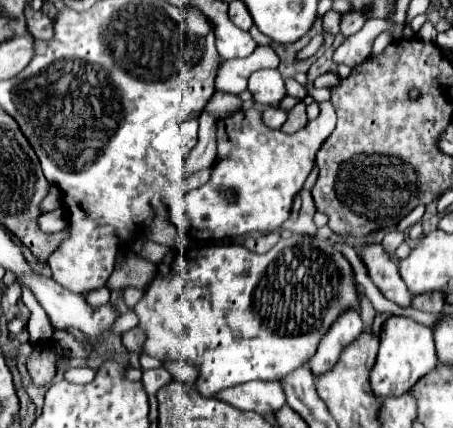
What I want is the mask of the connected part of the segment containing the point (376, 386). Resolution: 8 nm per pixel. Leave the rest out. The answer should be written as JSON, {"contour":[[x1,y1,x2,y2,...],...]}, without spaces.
{"contour":[[393,315,383,323,377,363,375,369,371,371,371,389,375,395,399,397,435,367,437,367,437,353,433,345,433,329,403,315]]}

